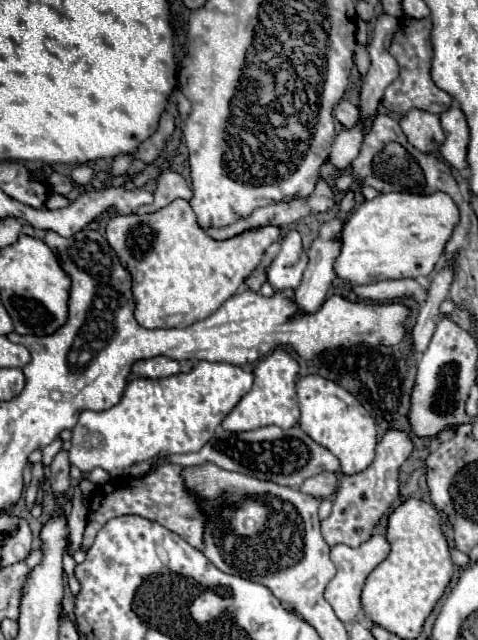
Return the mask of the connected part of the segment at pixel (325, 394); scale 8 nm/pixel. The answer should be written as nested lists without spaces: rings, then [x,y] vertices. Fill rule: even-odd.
[[[306,375],[296,383],[298,403],[300,403],[300,429],[306,431],[322,447],[330,449],[338,459],[344,475],[354,475],[364,471],[374,459],[376,447],[376,421],[362,407],[362,403],[336,381],[326,381],[326,377]]]

